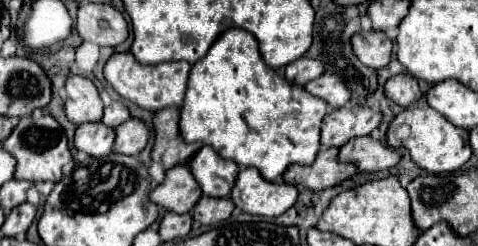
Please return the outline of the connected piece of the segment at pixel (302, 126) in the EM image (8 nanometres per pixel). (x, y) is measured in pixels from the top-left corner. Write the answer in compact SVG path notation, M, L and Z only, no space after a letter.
M229 28L217 38L205 58L193 64L185 102L181 106L179 128L185 142L207 144L223 158L235 160L241 168L253 166L261 172L265 180L277 180L289 164L313 164L319 152L321 122L327 112L327 102L309 94L303 86L291 84L281 72L265 64L259 54L257 38L251 32L241 28Z

